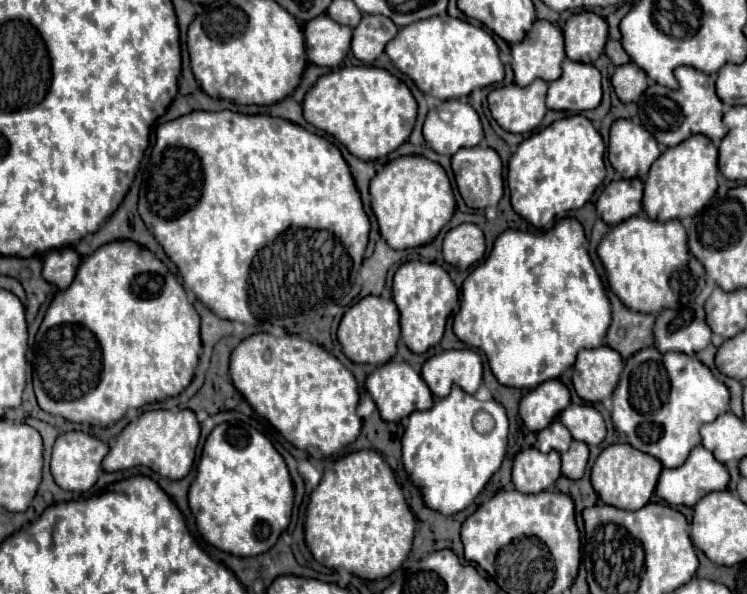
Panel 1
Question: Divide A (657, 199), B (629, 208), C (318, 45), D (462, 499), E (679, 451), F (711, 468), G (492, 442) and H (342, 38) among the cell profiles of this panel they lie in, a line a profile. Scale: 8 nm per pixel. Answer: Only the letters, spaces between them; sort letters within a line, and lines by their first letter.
A
B
C H
D G
E
F

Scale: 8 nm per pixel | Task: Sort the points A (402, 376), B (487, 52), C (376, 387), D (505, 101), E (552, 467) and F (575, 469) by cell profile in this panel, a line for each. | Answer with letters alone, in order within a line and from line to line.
A C
B
D
E
F

